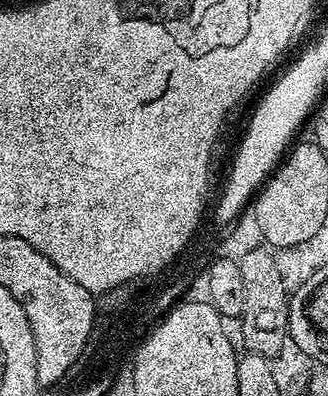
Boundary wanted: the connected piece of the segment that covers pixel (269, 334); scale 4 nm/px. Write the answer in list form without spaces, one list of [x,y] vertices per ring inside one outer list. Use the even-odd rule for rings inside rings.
[[[258,248],[246,252],[238,263],[245,287],[245,308],[241,319],[243,342],[247,345],[244,347],[250,353],[274,359],[284,353],[283,345],[289,342],[289,291],[283,282],[279,261],[270,249]]]

